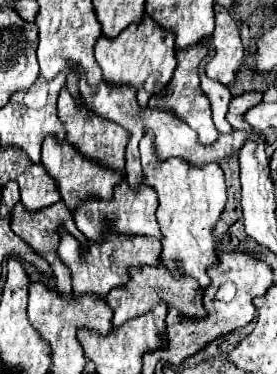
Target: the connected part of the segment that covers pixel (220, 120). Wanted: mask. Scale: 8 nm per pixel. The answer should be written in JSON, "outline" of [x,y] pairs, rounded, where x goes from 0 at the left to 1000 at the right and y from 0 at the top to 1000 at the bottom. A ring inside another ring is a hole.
{"outline":[[[733,102],[718,118],[733,118],[733,123],[755,128],[755,144],[747,144],[747,150],[726,160],[726,171],[718,171],[726,241],[740,246],[740,257],[747,257],[755,273],[762,273],[776,342],[783,342],[798,358],[827,358],[841,342],[834,342],[834,332],[819,326],[812,305],[819,305],[819,283],[827,283],[827,267],[834,267],[834,246],[819,241],[819,230],[805,230],[805,225],[791,225],[791,219],[776,219],[776,214],[762,214],[762,209],[740,203],[740,187],[733,187],[733,182],[747,176],[747,166],[755,166],[762,150],[769,150],[769,118],[762,118],[755,102]]]}

